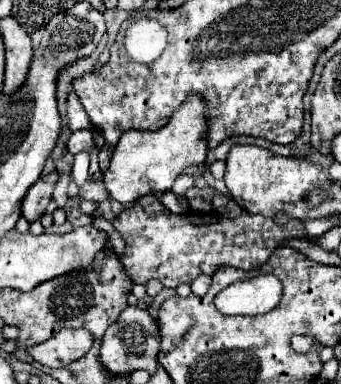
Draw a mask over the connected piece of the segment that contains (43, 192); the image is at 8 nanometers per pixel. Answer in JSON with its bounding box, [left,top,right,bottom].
[22,170,58,222]

